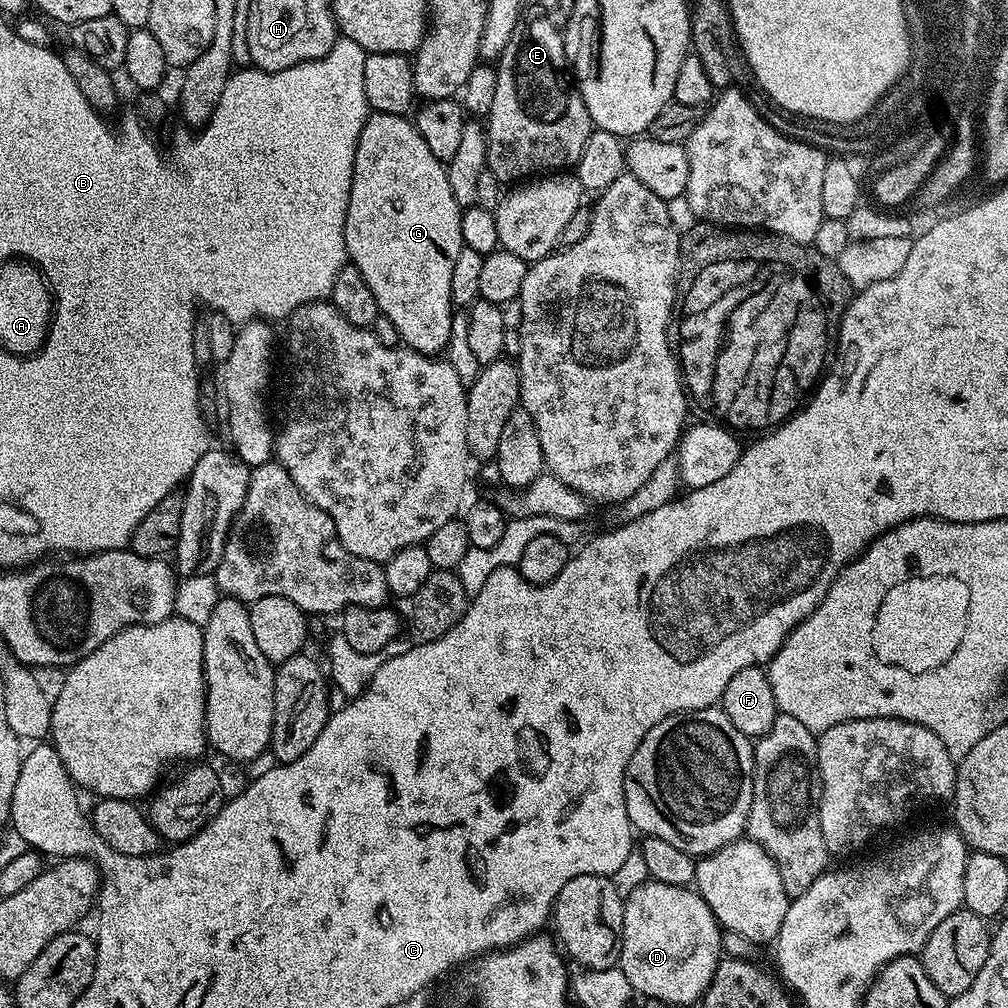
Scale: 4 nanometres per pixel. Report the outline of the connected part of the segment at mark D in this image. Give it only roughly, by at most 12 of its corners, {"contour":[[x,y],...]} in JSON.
{"contour":[[699,892],[624,896],[619,967],[666,1006],[703,997],[724,932]]}

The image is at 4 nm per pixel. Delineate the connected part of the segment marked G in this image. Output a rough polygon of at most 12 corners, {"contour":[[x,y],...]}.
{"contour":[[411,119],[358,138],[344,250],[429,358],[451,338],[462,206]]}

